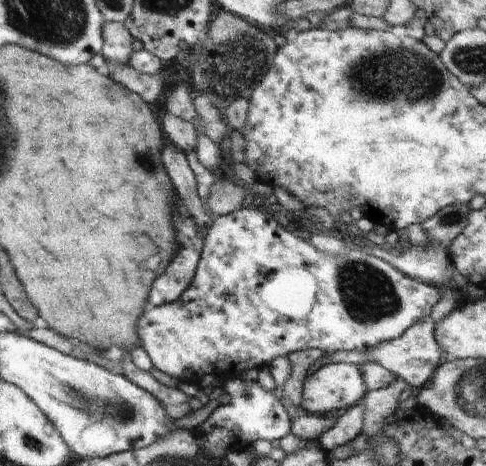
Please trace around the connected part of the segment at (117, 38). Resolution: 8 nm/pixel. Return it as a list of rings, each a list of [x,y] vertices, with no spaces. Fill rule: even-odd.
[[[104,21],[103,29],[103,47],[101,48],[101,55],[107,61],[107,65],[101,71],[105,71],[103,75],[109,75],[109,67],[113,65],[127,65],[129,57],[133,53],[132,35],[127,31],[124,23],[117,21]]]

